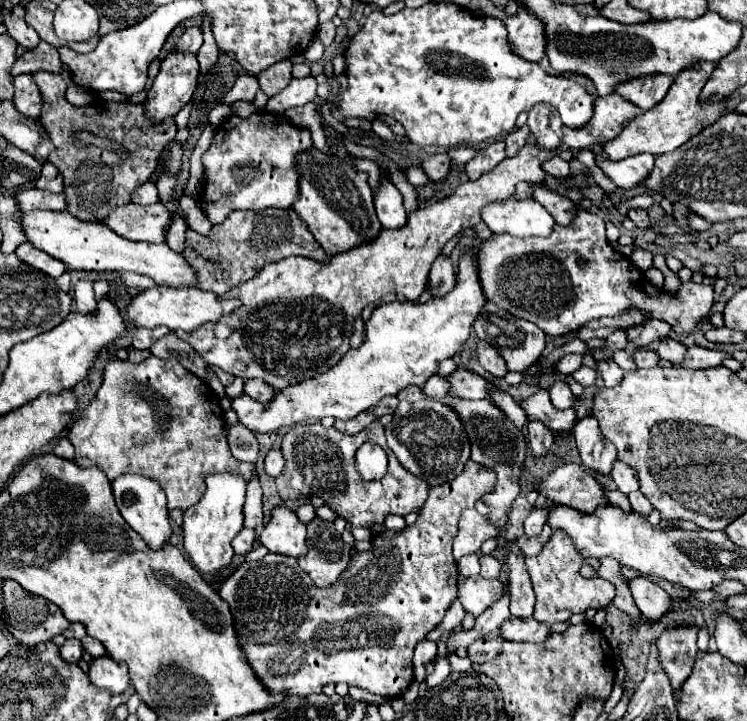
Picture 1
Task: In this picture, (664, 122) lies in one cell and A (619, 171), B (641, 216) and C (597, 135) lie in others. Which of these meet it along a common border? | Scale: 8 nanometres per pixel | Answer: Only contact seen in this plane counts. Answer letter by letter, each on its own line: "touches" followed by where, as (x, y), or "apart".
A: touches (627, 157)
B: apart
C: touches (623, 129)

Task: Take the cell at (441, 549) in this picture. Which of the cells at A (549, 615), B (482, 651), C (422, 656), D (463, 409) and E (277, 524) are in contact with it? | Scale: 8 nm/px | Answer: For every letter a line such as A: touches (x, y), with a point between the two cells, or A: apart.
A: apart
B: apart
C: touches (412, 657)
D: touches (486, 469)
E: touches (283, 554)

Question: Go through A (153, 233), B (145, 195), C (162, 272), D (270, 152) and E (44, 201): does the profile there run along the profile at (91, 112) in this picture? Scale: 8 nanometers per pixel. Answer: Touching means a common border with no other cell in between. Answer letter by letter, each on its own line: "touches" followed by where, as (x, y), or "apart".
A: touches (113, 209)
B: touches (136, 188)
C: touches (81, 220)
D: apart
E: touches (66, 200)

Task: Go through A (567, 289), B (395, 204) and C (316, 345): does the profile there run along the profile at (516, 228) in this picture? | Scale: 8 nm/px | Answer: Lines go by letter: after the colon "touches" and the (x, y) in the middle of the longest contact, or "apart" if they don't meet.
A: touches (525, 237)
B: apart
C: touches (490, 203)

